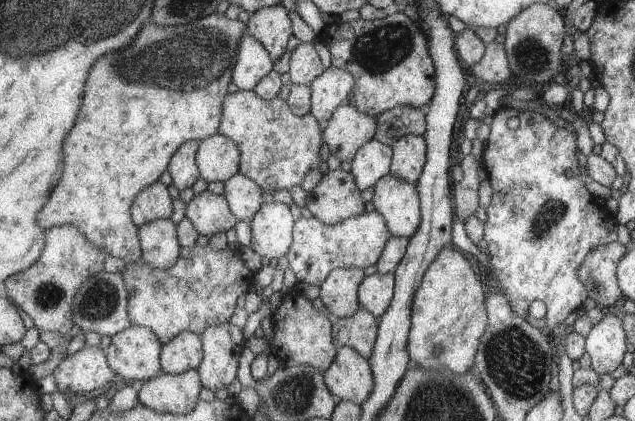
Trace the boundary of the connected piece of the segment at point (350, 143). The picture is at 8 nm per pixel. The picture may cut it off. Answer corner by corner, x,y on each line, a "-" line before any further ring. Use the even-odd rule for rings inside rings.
348,101
336,109
335,116
325,124
324,139
327,153
341,160
352,161
366,142
372,141
379,128
379,119
363,114

